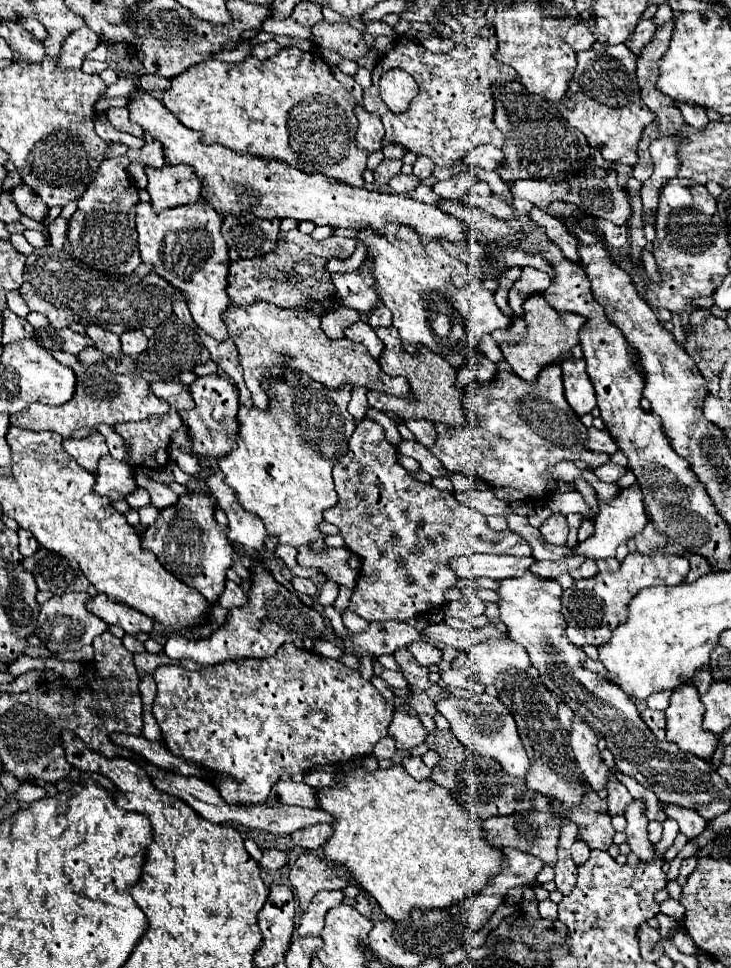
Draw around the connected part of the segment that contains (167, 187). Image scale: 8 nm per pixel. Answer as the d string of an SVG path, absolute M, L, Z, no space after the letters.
M164 165L162 169L148 167L146 175L146 191L150 193L150 201L156 213L200 199L202 183L188 165Z

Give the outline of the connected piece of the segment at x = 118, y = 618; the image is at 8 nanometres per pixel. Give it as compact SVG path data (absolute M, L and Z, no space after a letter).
M98 593L96 597L92 597L86 607L90 609L90 613L104 619L108 625L118 625L130 635L152 631L152 623L150 619L144 617L144 613L138 613L136 609L130 609L128 605L110 601L104 593Z

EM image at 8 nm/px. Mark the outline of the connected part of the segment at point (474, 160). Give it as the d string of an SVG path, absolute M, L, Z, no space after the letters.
M480 145L466 153L466 161L470 165L482 167L486 171L496 171L504 161L504 153L502 153L502 149L498 149L494 145Z

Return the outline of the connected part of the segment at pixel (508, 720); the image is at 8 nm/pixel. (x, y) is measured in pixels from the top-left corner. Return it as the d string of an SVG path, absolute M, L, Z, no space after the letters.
M488 693L474 695L470 699L446 697L446 699L438 701L436 709L450 721L452 733L456 735L456 739L466 749L470 749L476 755L494 759L496 763L500 763L502 771L506 775L510 775L510 777L516 777L516 779L524 779L526 777L526 773L530 769L530 761L528 761L526 751L522 747L516 721L514 721L512 713L504 707L504 703L498 697L492 697Z

